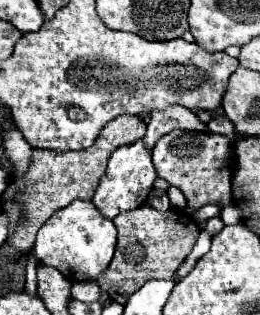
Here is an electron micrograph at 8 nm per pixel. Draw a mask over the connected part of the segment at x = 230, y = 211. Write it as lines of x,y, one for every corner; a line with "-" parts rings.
228,205
222,209
222,221
225,225
234,225
241,221
242,213
236,205

